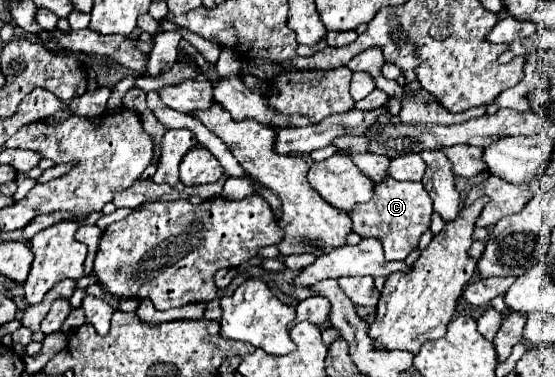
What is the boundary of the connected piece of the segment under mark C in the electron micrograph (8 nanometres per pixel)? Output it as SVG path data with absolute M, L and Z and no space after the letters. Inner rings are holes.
M386 178L374 184L374 196L370 202L356 204L350 212L352 228L361 238L378 238L382 242L387 261L404 261L418 246L421 235L430 228L432 202L422 182L398 182Z

